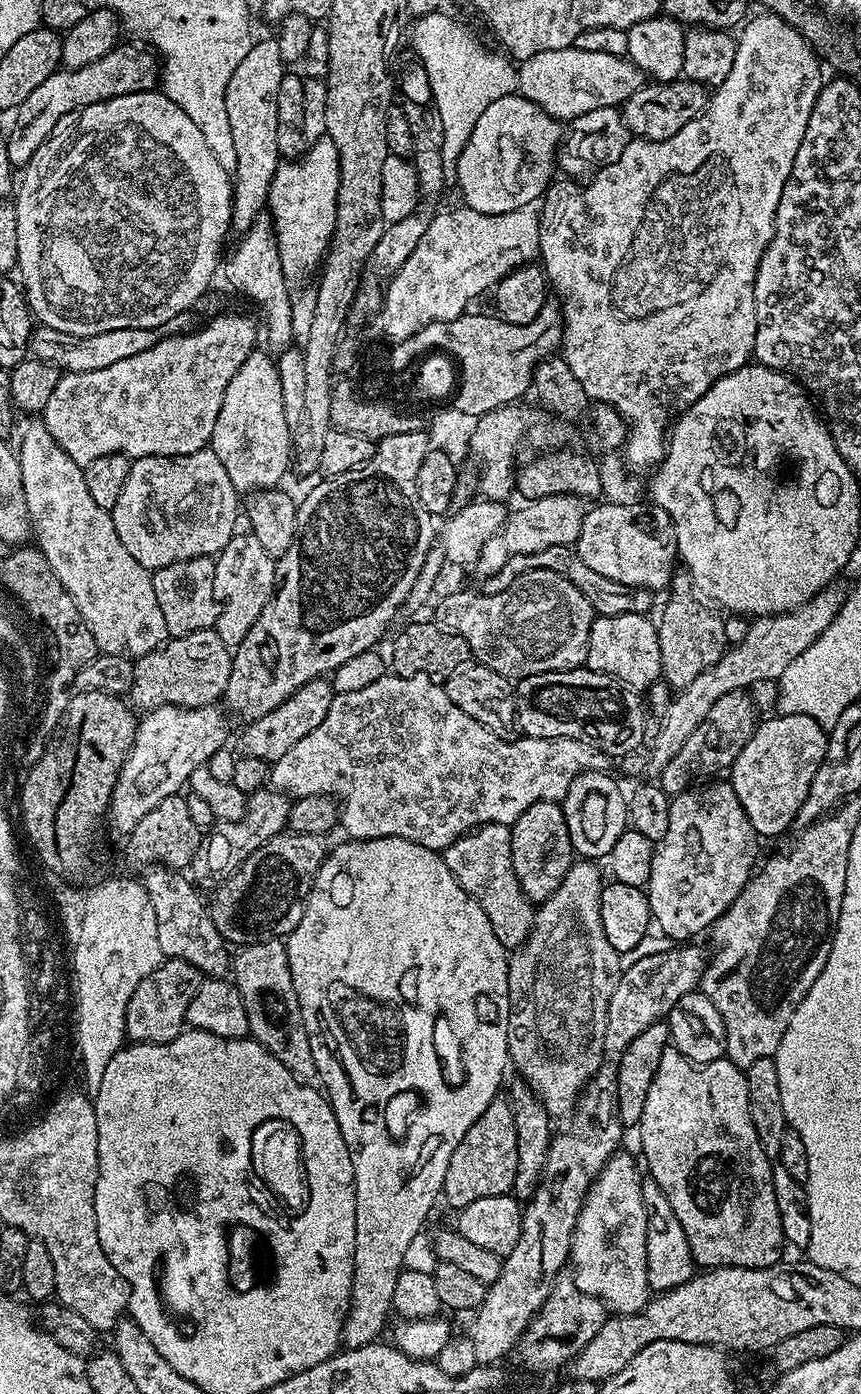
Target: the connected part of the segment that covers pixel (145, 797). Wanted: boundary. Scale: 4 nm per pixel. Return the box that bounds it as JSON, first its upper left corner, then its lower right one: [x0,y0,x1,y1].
[106,704,229,838]

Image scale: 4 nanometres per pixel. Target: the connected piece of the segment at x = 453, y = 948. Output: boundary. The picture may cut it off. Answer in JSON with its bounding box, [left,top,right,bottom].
[286,838,510,1348]

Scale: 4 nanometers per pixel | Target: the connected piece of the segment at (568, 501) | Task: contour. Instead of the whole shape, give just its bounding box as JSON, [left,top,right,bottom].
[475,495,586,578]

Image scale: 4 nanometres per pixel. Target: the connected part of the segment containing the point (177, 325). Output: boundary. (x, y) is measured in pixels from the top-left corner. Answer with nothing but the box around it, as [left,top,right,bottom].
[30,312,193,372]

